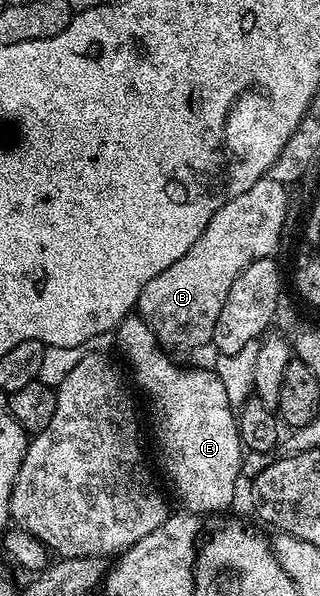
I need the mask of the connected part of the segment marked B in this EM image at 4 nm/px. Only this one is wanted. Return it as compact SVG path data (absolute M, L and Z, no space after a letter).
M271 177L259 179L246 193L234 197L234 201L226 201L214 217L210 217L210 225L202 229L202 237L186 249L183 257L178 257L170 269L162 269L154 281L142 289L138 297L135 310L140 318L146 321L146 325L156 335L165 348L172 347L208 347L212 342L214 325L218 321L218 313L222 313L222 304L226 302L226 293L230 293L230 285L238 281L238 273L246 269L255 259L271 259L280 247L280 238L284 235L284 222L288 219L288 195L285 184L274 181Z

